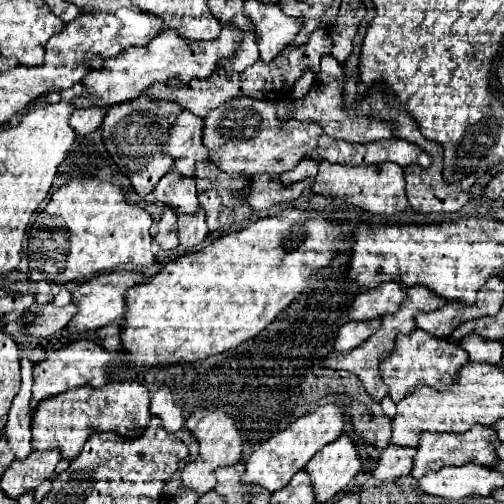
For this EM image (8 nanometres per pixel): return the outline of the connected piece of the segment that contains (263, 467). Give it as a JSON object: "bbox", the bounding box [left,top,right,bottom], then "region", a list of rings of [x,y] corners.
{"bbox":[240,404,344,492],"region":[[[324,404],[324,406],[320,406],[316,412],[298,418],[286,430],[274,434],[268,442],[260,444],[252,452],[252,456],[246,460],[246,472],[240,478],[242,484],[256,484],[256,486],[262,486],[268,492],[276,492],[276,490],[284,488],[292,480],[292,476],[296,472],[304,470],[308,460],[322,446],[326,446],[326,444],[334,442],[336,438],[340,438],[342,430],[344,430],[342,406],[340,404]]]}

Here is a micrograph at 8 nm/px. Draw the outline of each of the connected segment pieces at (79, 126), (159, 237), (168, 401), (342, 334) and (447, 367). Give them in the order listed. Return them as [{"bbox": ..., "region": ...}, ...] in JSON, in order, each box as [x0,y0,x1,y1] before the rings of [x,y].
[{"bbox":[68,108,104,136],"region":[[[86,108],[86,110],[74,110],[68,122],[74,128],[76,136],[84,136],[84,134],[98,130],[102,124],[102,118],[104,118],[104,108],[102,110],[100,108]]]},{"bbox":[154,206,178,250],"region":[[[164,206],[164,216],[158,222],[158,232],[154,240],[160,244],[162,250],[172,250],[178,246],[178,236],[176,236],[176,214],[172,208]]]},{"bbox":[150,386,184,434],"region":[[[162,386],[154,392],[152,402],[150,402],[150,414],[158,416],[162,420],[162,426],[166,426],[168,432],[172,432],[172,434],[184,426],[184,414],[172,400],[168,386]]]},{"bbox":[334,318,380,352],"region":[[[380,318],[368,320],[368,322],[346,322],[338,330],[334,350],[336,352],[350,352],[356,346],[360,346],[364,340],[368,340],[378,328],[380,328]]]},{"bbox":[380,330,469,402],"region":[[[414,330],[410,334],[398,334],[394,342],[394,350],[390,356],[380,364],[380,376],[390,388],[390,398],[400,402],[410,388],[414,386],[432,386],[436,390],[448,388],[454,384],[456,368],[461,368],[469,362],[468,354],[460,348],[460,344],[452,344],[446,340],[434,340],[424,330]]]}]

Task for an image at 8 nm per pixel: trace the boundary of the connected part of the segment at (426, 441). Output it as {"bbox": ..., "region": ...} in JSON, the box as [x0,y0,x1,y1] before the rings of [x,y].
{"bbox":[412,426,498,480],"region":[[[472,426],[472,430],[464,434],[430,434],[422,432],[420,442],[416,446],[416,456],[414,456],[414,466],[412,466],[412,476],[418,480],[424,476],[424,472],[430,472],[432,468],[442,468],[442,466],[464,466],[468,462],[476,464],[494,464],[498,458],[490,446],[490,442],[496,442],[496,436],[492,436],[492,428],[488,426]]]}

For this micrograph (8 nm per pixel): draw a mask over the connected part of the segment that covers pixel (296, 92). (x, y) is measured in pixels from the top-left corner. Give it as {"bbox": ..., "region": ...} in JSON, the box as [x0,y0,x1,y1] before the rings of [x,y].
{"bbox":[292,72,314,100],"region":[[[306,72],[304,74],[304,78],[300,78],[296,84],[294,84],[294,88],[292,88],[292,98],[296,100],[296,98],[304,98],[306,96],[306,92],[310,90],[310,86],[312,86],[312,82],[314,82],[314,76],[310,74],[310,72]]]}

